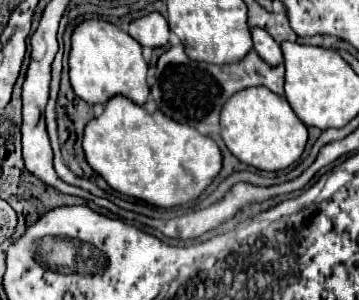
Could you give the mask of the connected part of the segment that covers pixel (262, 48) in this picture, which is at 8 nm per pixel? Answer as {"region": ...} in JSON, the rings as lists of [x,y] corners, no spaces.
{"region":[[[252,28],[252,38],[254,38],[254,50],[260,54],[262,60],[266,60],[266,64],[278,66],[284,62],[280,44],[276,44],[276,40],[268,36],[268,32],[264,32],[262,28]]]}

